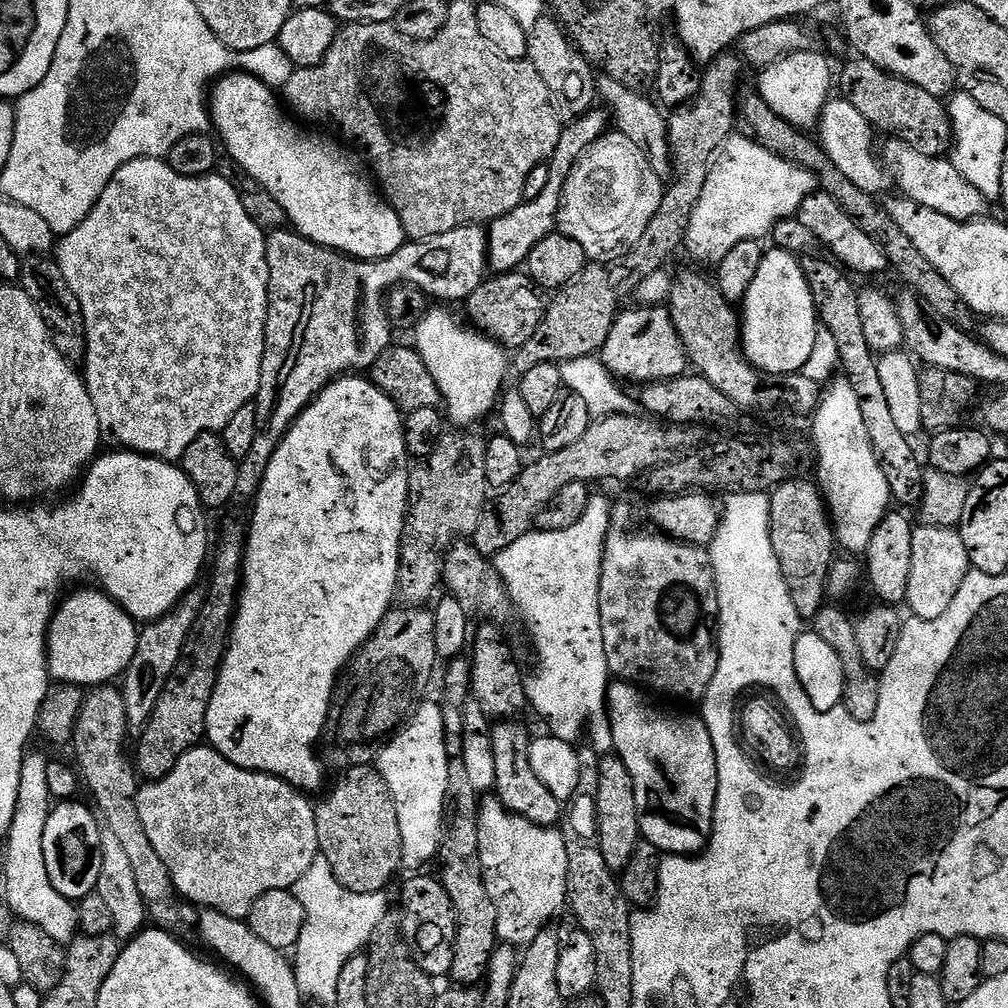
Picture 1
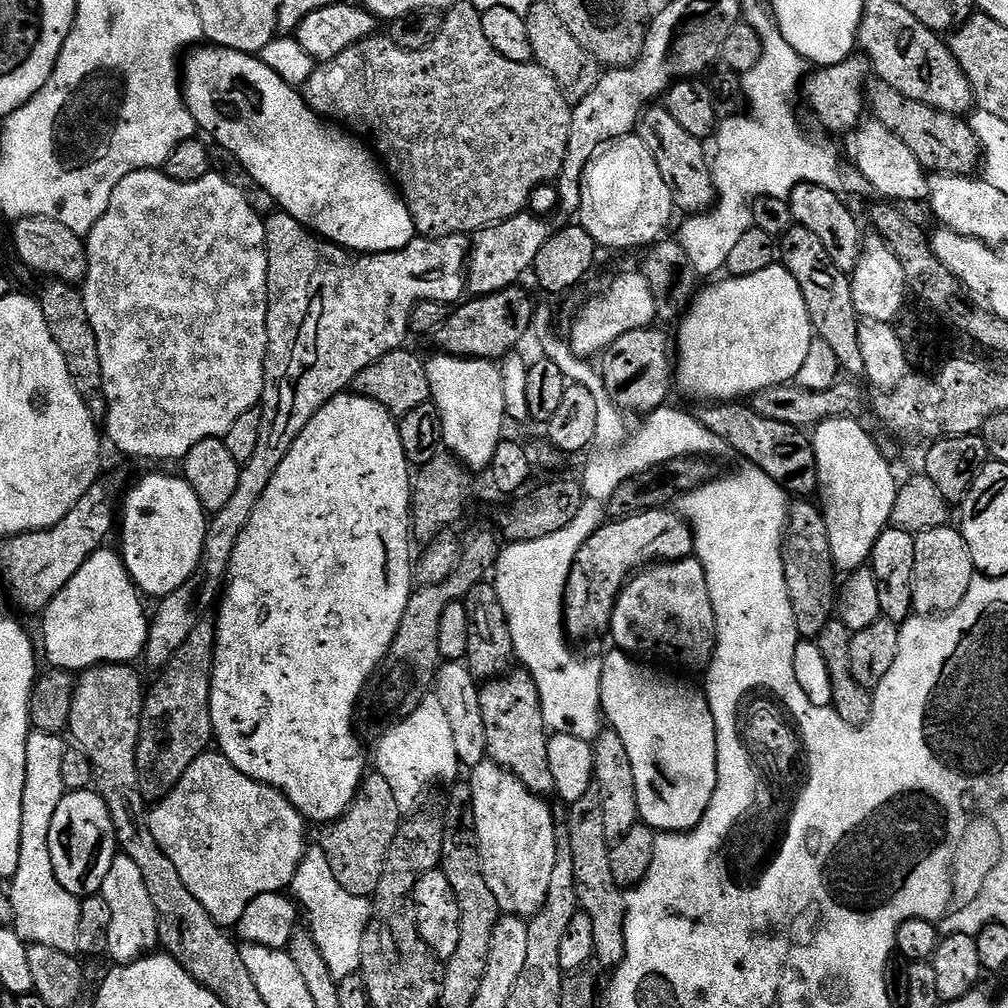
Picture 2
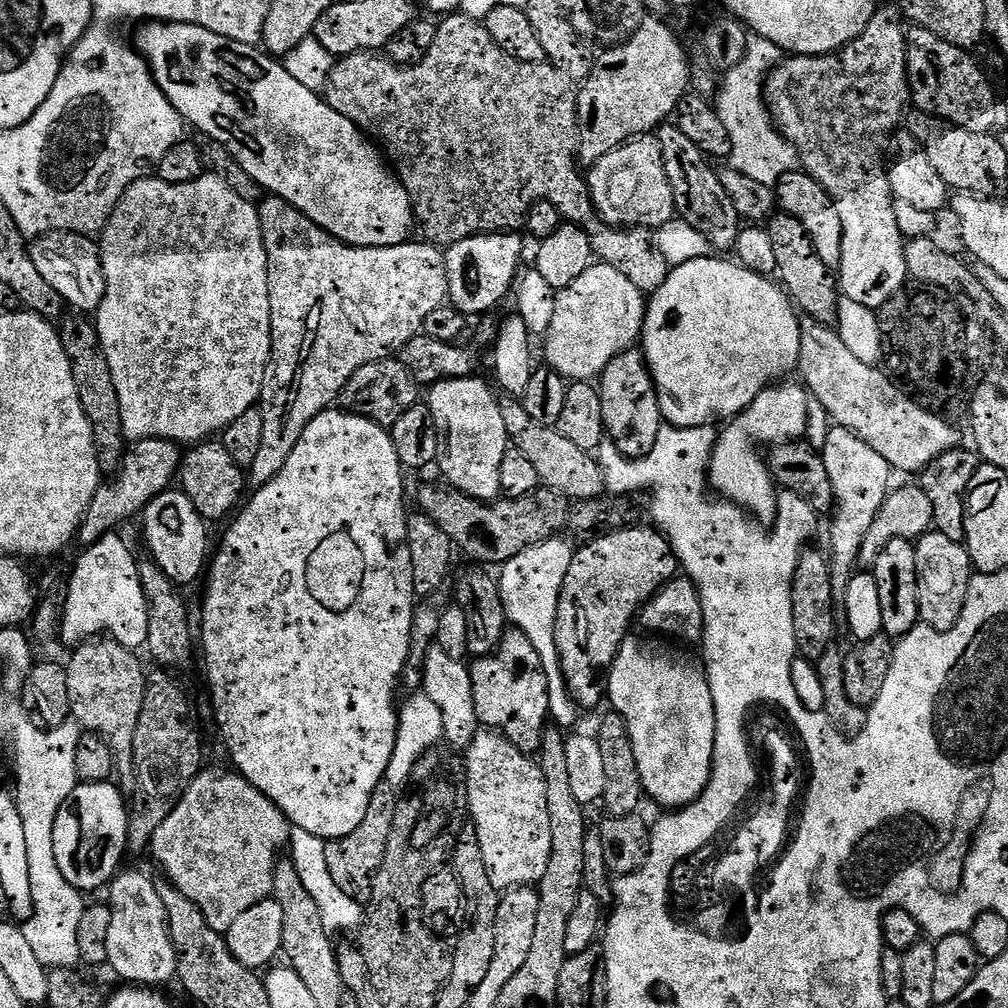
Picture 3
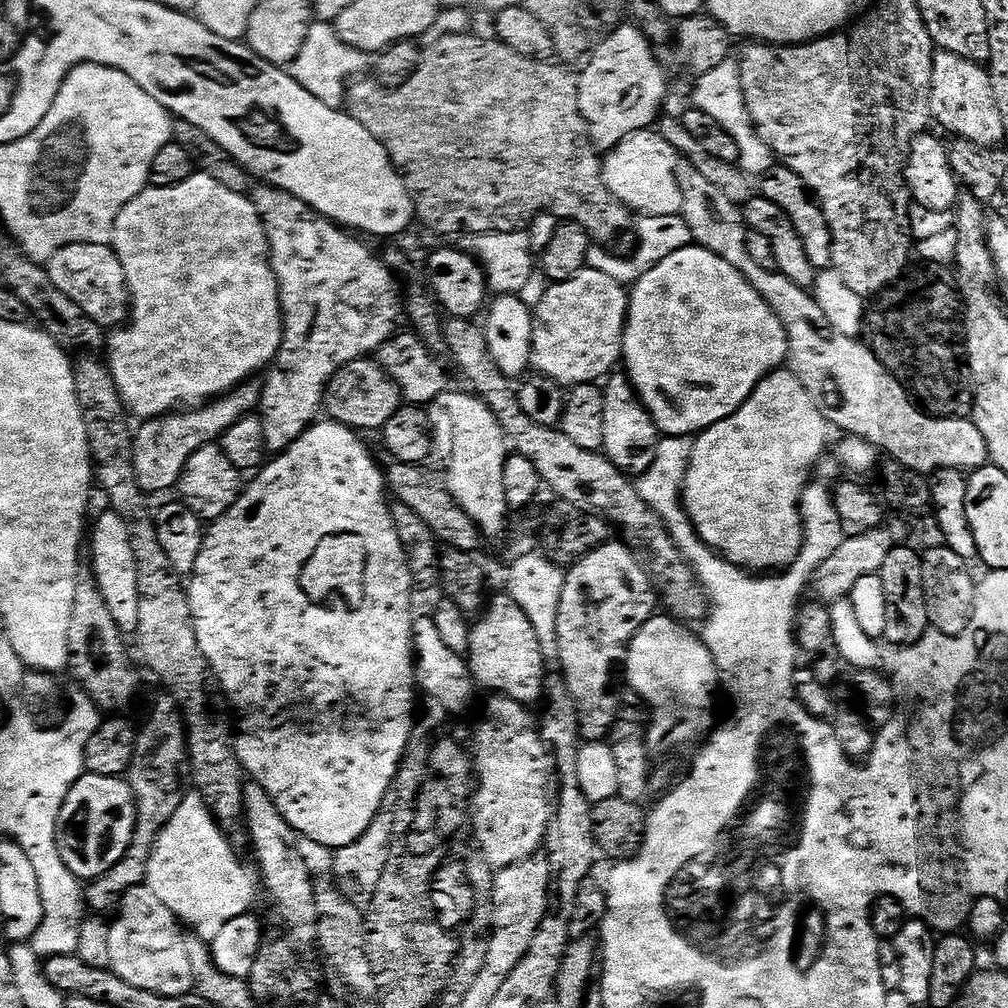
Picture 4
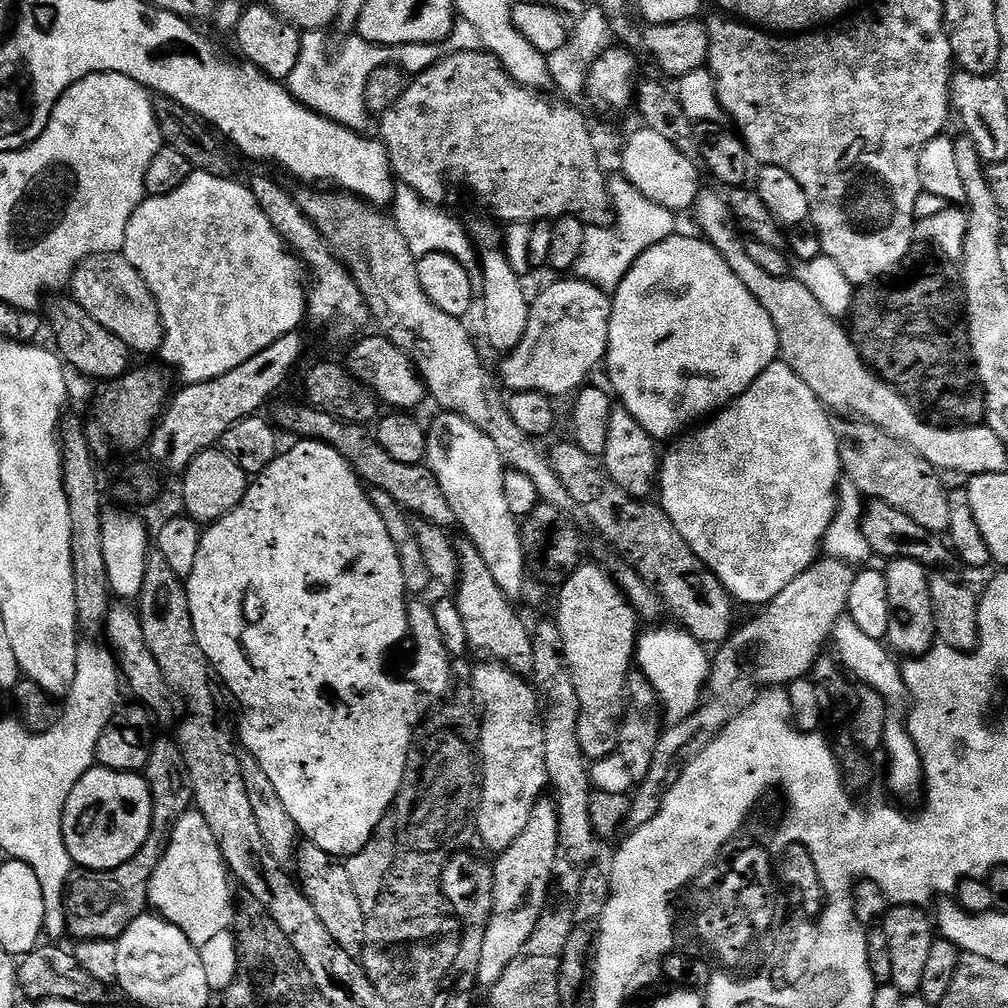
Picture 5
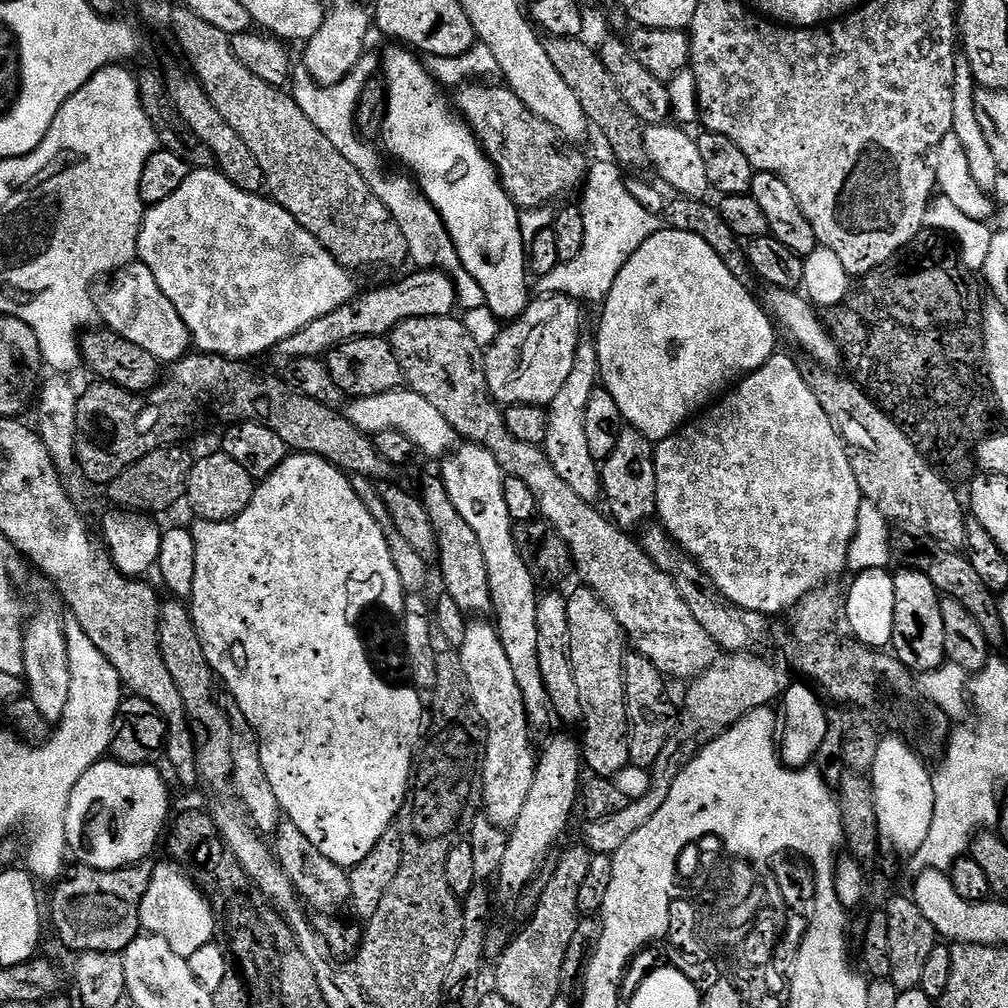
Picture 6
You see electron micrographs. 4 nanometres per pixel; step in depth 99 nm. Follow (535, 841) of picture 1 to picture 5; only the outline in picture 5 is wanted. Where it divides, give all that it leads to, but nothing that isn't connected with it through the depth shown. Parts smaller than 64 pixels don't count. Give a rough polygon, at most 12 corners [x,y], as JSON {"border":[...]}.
{"border":[[476,668],[478,840],[505,852],[549,787],[537,689]]}

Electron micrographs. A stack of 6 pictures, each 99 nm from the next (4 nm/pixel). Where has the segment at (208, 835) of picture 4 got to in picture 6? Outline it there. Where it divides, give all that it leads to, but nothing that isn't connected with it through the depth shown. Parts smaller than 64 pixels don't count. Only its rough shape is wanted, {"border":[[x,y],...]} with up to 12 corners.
{"border":[[157,863],[140,927],[184,956],[213,943],[212,905],[179,863]]}

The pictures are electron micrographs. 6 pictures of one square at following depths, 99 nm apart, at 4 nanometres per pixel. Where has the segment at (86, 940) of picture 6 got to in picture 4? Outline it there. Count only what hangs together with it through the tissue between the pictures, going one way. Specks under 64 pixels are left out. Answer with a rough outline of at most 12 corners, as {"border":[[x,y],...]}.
{"border":[[157,698],[139,725],[126,779],[136,799],[132,844],[84,888],[115,913],[147,881],[158,834],[190,791],[188,727]]}

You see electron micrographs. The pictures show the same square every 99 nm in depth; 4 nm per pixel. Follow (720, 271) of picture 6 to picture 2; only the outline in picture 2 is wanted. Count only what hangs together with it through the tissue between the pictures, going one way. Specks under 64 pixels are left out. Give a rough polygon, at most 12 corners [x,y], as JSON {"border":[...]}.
{"border":[[779,262],[701,287],[674,384],[736,402],[792,384],[814,337]]}

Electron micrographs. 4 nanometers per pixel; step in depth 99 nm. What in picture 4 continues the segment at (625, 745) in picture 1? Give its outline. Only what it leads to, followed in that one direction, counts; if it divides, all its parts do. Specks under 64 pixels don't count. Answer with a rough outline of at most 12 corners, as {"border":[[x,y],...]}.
{"border":[[653,614],[622,665],[668,756],[713,731],[716,663],[703,639]]}

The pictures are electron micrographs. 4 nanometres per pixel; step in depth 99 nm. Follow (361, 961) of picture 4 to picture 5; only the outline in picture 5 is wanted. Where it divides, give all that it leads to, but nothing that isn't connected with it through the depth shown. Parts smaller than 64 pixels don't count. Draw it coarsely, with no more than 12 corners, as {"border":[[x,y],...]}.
{"border":[[304,840],[295,879],[342,950],[364,950],[366,904],[344,863]]}

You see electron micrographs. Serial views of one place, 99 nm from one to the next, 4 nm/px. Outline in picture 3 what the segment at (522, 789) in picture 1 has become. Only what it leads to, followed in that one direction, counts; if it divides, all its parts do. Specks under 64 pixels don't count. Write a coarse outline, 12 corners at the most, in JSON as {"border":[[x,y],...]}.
{"border":[[521,629],[473,659],[481,725],[539,753],[547,674]]}

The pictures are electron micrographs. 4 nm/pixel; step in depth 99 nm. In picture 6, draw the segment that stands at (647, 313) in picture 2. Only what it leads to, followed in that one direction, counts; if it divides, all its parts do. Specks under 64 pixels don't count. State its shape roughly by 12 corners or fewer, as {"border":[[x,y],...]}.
{"border":[[533,299],[484,369],[501,406],[547,406],[582,339],[580,308]]}

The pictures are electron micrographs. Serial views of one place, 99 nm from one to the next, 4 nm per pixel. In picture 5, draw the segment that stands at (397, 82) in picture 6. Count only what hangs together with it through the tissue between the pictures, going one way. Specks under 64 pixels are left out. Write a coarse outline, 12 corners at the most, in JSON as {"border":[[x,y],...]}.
{"border":[[488,224],[470,228],[488,248],[484,332],[500,354],[526,334],[530,296]]}

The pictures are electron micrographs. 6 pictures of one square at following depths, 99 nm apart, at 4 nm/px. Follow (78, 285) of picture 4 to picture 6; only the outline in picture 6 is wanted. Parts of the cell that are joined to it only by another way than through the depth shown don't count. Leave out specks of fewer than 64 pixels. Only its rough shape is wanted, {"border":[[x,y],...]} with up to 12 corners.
{"border":[[145,264],[98,296],[103,327],[161,362],[192,334]]}

